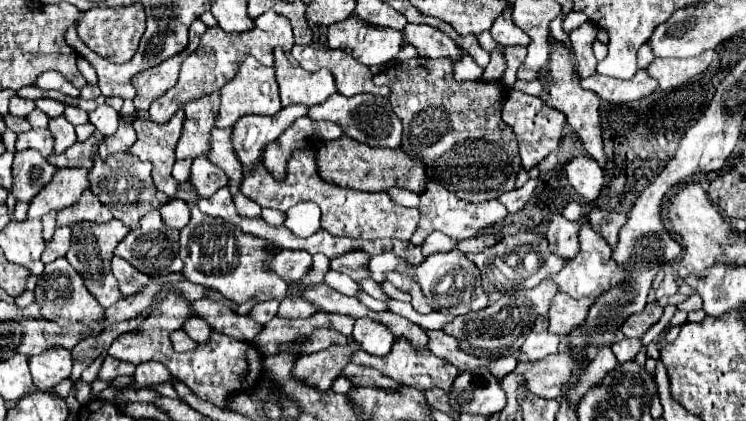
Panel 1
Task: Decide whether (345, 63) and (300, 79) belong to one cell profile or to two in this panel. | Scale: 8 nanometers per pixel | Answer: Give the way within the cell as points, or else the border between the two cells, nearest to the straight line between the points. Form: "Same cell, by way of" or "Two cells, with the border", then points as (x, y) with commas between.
Two cells, with the border (296, 64), (300, 65), (304, 70), (313, 73), (319, 72), (321, 69), (329, 70), (333, 74), (335, 85), (337, 86), (337, 91)

